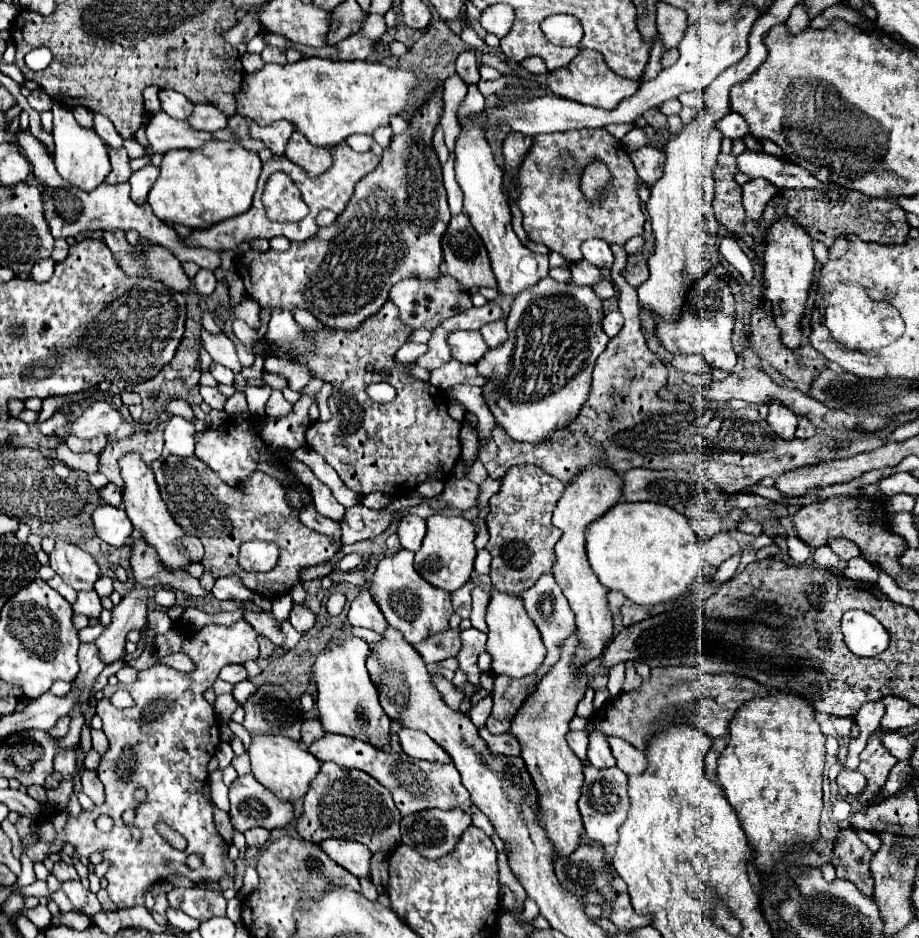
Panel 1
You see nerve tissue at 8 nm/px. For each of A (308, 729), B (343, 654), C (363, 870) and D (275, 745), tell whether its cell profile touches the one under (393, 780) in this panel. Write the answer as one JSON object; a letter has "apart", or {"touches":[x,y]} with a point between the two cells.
{"A":{"touches":[316,738]},"B":{"touches":[355,738]},"C":"apart","D":{"touches":[312,754]}}

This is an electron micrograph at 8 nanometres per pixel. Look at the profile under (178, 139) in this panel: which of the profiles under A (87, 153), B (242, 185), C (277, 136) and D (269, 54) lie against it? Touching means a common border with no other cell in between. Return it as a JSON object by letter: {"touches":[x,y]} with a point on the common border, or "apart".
{"A":"apart","B":{"touches":[189,149]},"C":"apart","D":"apart"}

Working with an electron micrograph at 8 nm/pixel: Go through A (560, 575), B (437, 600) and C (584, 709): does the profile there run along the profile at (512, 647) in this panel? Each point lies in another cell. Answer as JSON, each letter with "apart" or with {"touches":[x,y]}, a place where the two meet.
{"A":"apart","B":"apart","C":"apart"}

